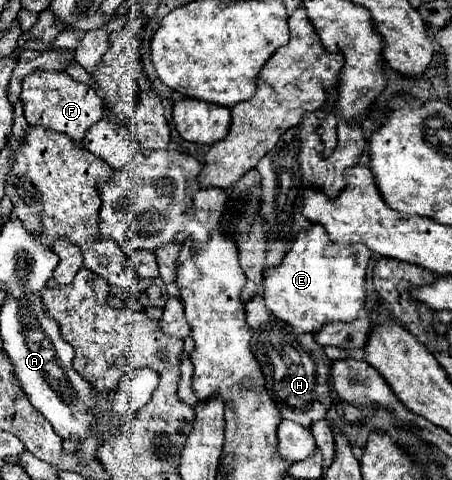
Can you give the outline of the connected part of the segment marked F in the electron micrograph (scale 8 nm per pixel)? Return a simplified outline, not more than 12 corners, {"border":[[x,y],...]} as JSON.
{"border":[[65,71],[23,79],[29,125],[81,143],[105,115],[93,87]]}

